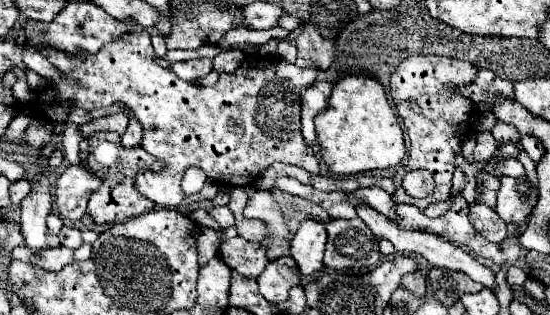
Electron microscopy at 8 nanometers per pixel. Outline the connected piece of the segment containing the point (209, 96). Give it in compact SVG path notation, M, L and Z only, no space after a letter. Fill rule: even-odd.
M134 30L134 32L122 34L116 42L104 46L98 54L88 54L84 62L80 62L78 56L68 56L52 48L38 50L38 52L42 52L64 74L60 82L50 82L50 88L38 96L38 110L48 120L64 122L68 112L76 106L90 112L94 108L106 108L112 102L124 102L134 112L136 120L144 128L142 148L154 158L160 158L164 162L164 170L160 172L138 170L136 190L140 190L142 196L150 198L162 208L176 208L184 200L185 194L181 189L181 180L188 166L202 168L208 178L212 178L216 184L222 184L222 186L228 186L228 184L248 186L258 174L262 174L274 162L294 164L294 166L306 168L310 174L320 172L318 158L312 152L312 148L304 144L304 138L300 132L300 94L306 86L316 82L316 76L320 72L316 70L316 66L298 68L296 64L290 64L282 58L264 58L260 54L250 54L234 72L220 74L216 86L208 88L208 86L184 82L182 78L172 74L172 70L158 66L154 62L154 48L150 44L150 34L146 30ZM238 176L242 176L246 182L230 182L232 178L238 178Z

